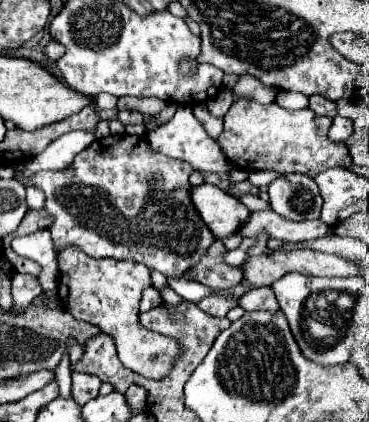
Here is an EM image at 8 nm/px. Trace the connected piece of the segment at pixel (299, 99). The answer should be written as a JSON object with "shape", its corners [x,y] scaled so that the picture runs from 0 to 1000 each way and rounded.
{"shape":[[[759,213],[759,223],[748,227],[748,242],[775,256],[775,261],[813,261],[813,256],[829,256],[835,251],[835,232],[813,218],[775,218],[775,213]]]}

